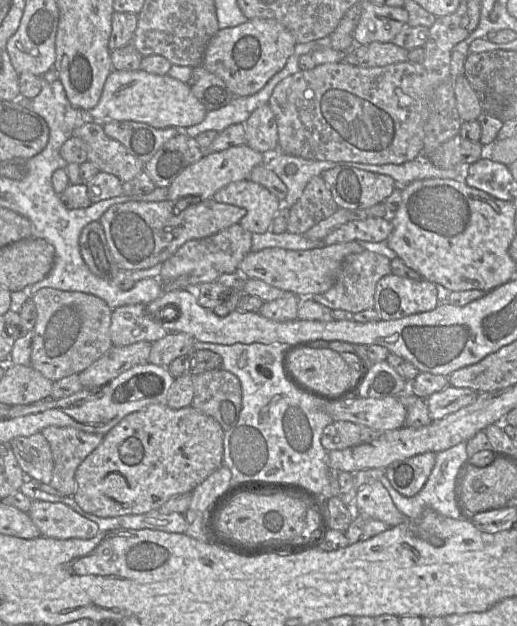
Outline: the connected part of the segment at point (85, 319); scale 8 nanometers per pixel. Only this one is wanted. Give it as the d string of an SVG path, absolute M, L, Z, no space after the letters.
M42 288L31 296L31 300L36 308L36 322L29 365L52 382L79 374L113 347L110 336L112 310L102 299L82 292Z

